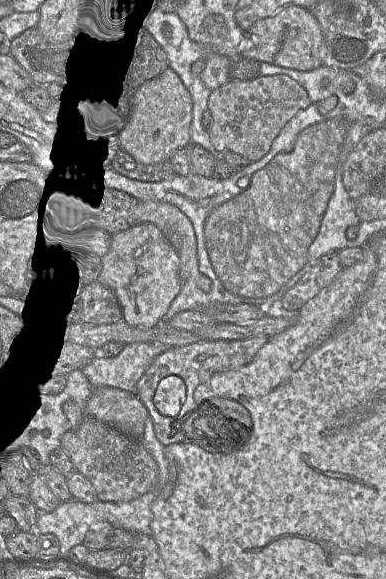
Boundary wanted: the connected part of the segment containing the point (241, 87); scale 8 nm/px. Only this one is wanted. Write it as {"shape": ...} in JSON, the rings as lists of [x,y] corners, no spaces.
{"shape":[[[287,75],[258,76],[246,81],[229,80],[213,90],[208,99],[208,111],[212,115],[212,124],[207,130],[210,141],[219,155],[233,152],[256,162],[269,152],[274,139],[288,121],[309,104],[306,90]]]}

